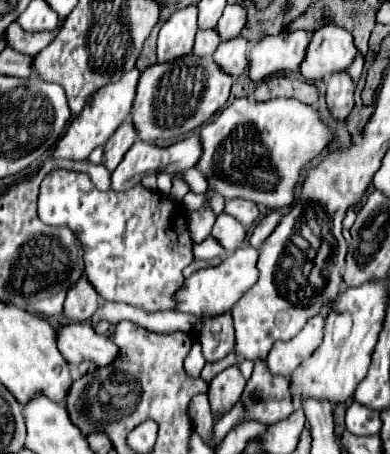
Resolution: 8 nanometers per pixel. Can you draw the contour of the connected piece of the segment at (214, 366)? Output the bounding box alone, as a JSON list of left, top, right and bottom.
[201,353,237,381]

